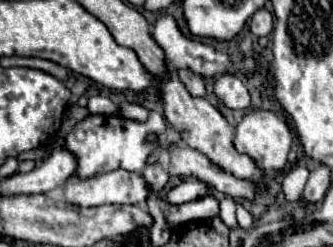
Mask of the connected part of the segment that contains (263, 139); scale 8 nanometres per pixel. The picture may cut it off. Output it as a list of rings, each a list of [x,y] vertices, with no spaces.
[[[254,110],[254,112],[248,112],[236,126],[234,146],[238,152],[254,158],[264,172],[280,172],[286,166],[286,158],[288,158],[288,152],[292,146],[292,132],[290,132],[286,120],[276,116],[274,112]]]

